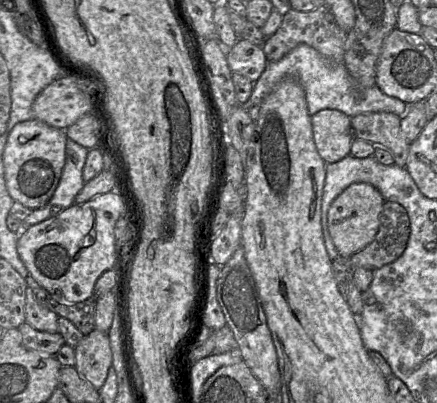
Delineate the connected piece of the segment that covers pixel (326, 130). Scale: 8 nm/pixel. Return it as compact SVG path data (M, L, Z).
M323 109L311 116L313 137L317 151L327 163L348 156L353 141L351 118L335 109Z

